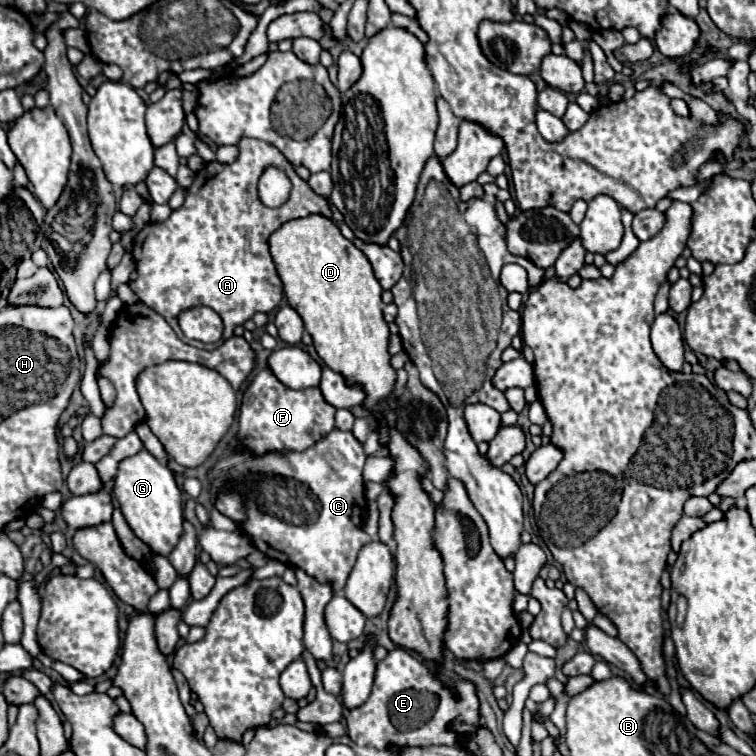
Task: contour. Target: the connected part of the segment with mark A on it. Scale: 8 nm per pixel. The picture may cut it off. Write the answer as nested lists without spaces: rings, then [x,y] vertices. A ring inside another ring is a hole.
[[[242,139],[238,143],[238,149],[240,149],[240,155],[238,155],[236,163],[224,165],[224,163],[214,161],[214,163],[208,163],[202,171],[198,171],[194,183],[186,191],[186,199],[184,199],[182,207],[172,211],[172,215],[166,221],[162,221],[162,223],[146,223],[140,229],[140,233],[136,235],[134,247],[132,247],[132,257],[134,257],[134,263],[136,263],[138,277],[134,281],[128,281],[130,289],[140,297],[142,303],[146,303],[156,313],[164,315],[168,325],[176,331],[176,335],[184,343],[190,343],[190,341],[184,337],[184,333],[180,331],[180,325],[178,325],[178,313],[182,309],[206,305],[206,307],[214,309],[222,317],[222,321],[224,321],[224,335],[222,335],[222,339],[218,343],[210,343],[210,345],[198,343],[196,347],[200,347],[200,349],[216,349],[222,341],[226,341],[232,335],[236,325],[242,325],[244,321],[252,319],[252,315],[258,313],[258,311],[270,313],[282,301],[282,293],[284,293],[282,291],[282,281],[278,277],[276,265],[274,265],[274,261],[270,257],[270,251],[268,251],[268,237],[282,223],[298,219],[298,217],[308,217],[308,215],[314,215],[314,213],[332,219],[332,211],[330,211],[328,199],[316,195],[308,187],[308,183],[302,181],[296,175],[294,167],[288,163],[288,159],[274,145],[258,141],[258,139]],[[268,165],[282,167],[292,177],[292,185],[294,185],[294,189],[290,193],[290,199],[278,209],[270,209],[270,207],[262,205],[260,199],[258,199],[258,191],[256,191],[258,175]],[[248,207],[252,209],[250,211],[252,215],[250,215],[248,251],[246,251],[246,217],[248,217]]]

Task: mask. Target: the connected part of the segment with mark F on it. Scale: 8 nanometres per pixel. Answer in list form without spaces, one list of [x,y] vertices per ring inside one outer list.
[[[262,369],[242,395],[236,441],[252,455],[266,455],[270,451],[306,451],[334,429],[334,413],[336,409],[324,401],[318,387],[294,391],[284,387],[270,369]]]

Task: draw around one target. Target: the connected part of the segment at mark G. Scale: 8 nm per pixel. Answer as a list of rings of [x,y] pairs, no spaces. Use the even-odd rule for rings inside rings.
[[[146,449],[120,461],[118,475],[114,479],[114,495],[120,503],[120,509],[138,539],[142,539],[152,553],[168,557],[174,545],[182,535],[182,499],[176,485],[174,473],[164,467],[156,457]]]

